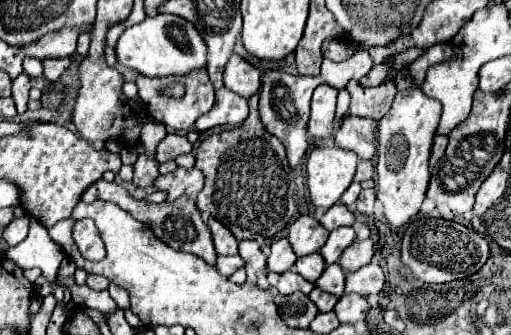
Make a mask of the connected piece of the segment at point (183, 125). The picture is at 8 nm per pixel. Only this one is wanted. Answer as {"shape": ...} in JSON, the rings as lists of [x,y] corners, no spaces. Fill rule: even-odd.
{"shape":[[[207,68],[203,70],[191,70],[191,74],[185,74],[184,76],[168,76],[166,78],[147,78],[143,74],[137,76],[135,80],[137,84],[137,90],[139,90],[139,98],[143,100],[147,112],[153,116],[153,120],[165,124],[169,130],[173,132],[179,132],[179,130],[187,130],[195,124],[195,120],[203,114],[207,114],[211,110],[211,106],[215,104],[215,92],[213,92],[213,84],[209,82],[207,78]],[[171,82],[185,82],[187,86],[187,92],[183,98],[175,100],[175,98],[169,98],[169,96],[161,96],[159,94],[159,88],[165,88],[167,84]]]}

